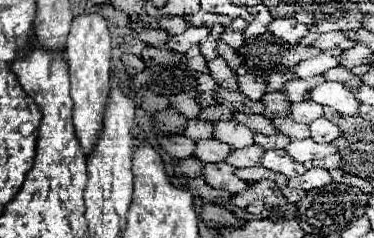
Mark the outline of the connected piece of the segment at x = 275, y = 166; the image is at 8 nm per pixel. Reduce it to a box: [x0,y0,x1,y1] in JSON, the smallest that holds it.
[261,149,305,179]

